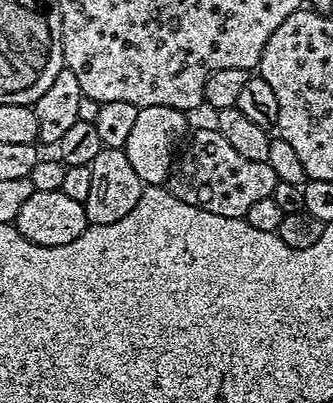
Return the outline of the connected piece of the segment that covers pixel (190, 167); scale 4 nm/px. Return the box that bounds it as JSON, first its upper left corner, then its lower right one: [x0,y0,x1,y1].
[168,127,278,220]

